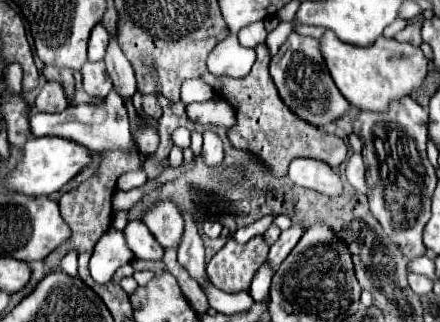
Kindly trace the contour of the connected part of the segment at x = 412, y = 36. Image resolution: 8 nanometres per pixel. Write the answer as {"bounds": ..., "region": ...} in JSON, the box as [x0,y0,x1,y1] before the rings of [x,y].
{"bounds":[395,22,421,46],"region":[[[417,22],[417,24],[407,24],[399,34],[395,34],[395,38],[399,40],[399,42],[411,42],[411,44],[415,44],[415,46],[421,46],[421,34],[419,34],[419,30],[421,30],[421,24]]]}

